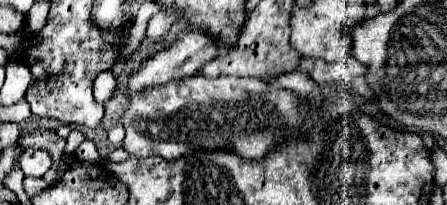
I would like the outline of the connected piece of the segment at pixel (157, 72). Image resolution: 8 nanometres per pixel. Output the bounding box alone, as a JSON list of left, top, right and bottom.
[129,29,225,95]

